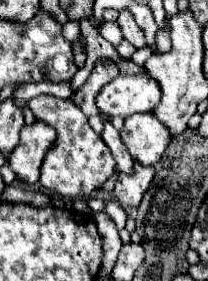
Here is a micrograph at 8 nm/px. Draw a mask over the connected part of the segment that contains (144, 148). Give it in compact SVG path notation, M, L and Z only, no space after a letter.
M154 113L126 117L120 137L130 157L144 167L158 163L172 139L170 133L166 133L166 127L154 117Z

